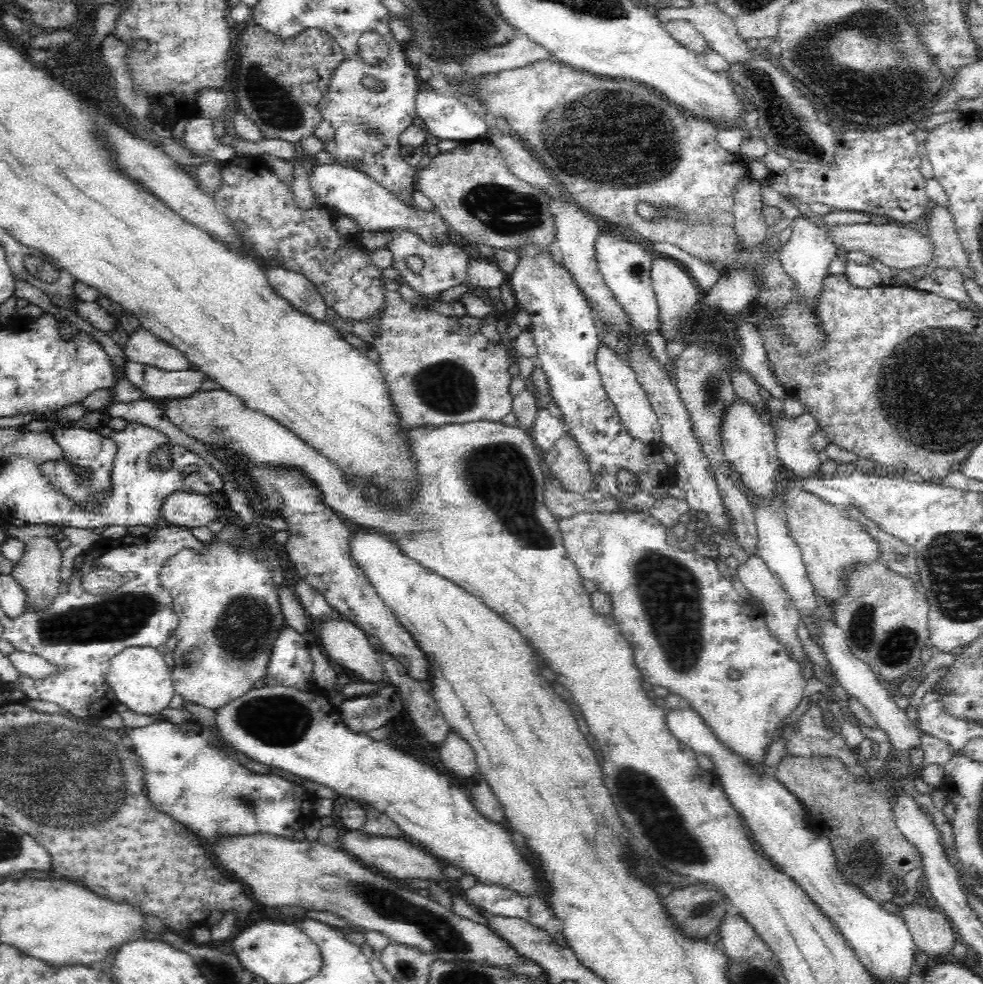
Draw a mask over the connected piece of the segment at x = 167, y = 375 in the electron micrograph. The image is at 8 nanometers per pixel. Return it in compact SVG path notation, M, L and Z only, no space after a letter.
M124 362L124 378L152 399L180 399L192 395L206 378L192 369L167 372L160 368Z

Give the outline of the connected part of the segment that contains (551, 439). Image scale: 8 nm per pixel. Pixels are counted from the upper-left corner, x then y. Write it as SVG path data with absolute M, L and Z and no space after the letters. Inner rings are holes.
M542 407L534 420L532 435L535 446L547 453L556 444L556 441L565 434L564 422L553 413L552 409Z

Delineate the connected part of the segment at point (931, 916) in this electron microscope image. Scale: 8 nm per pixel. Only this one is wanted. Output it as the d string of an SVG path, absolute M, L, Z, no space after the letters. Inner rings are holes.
M903 903L901 905L904 922L913 936L913 941L921 954L924 954L931 965L944 964L946 958L952 954L956 942L961 941L959 934L949 917L944 912L935 912L916 903Z

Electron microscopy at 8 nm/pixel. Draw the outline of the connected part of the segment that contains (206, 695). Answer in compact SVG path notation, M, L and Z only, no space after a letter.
M226 543L210 544L210 547L210 555L204 559L194 554L192 547L171 556L162 570L162 581L171 590L173 607L180 620L175 632L177 645L173 650L174 667L171 671L175 693L194 704L215 710L242 696L254 688L256 680L267 676L275 654L275 642L288 626L271 573L255 558L256 545L250 544L243 553L232 551Z

